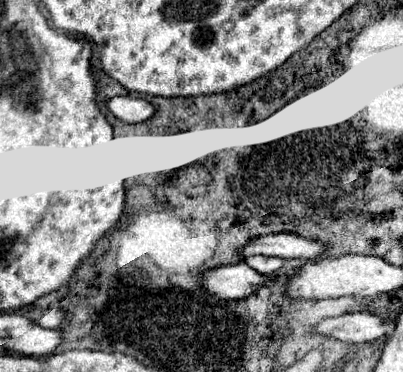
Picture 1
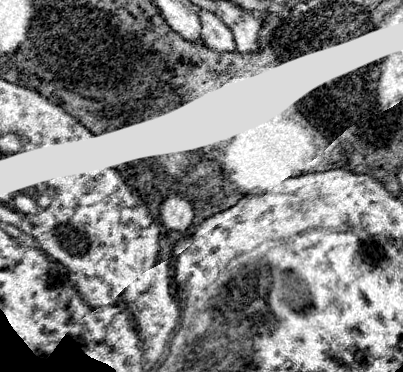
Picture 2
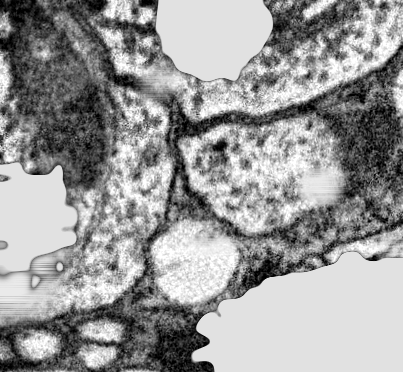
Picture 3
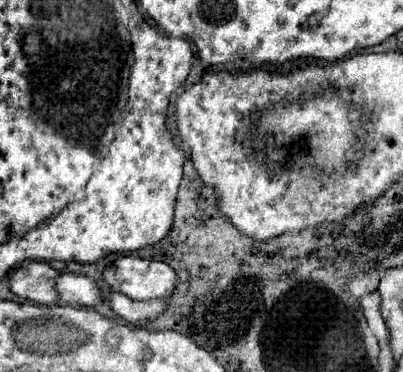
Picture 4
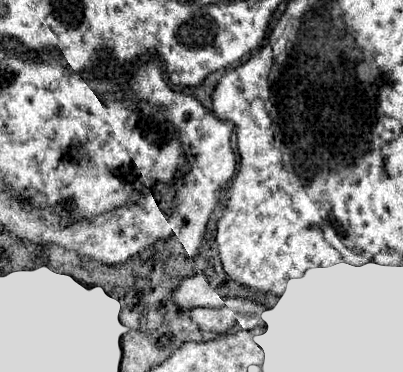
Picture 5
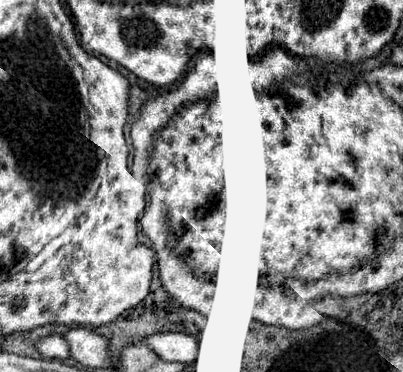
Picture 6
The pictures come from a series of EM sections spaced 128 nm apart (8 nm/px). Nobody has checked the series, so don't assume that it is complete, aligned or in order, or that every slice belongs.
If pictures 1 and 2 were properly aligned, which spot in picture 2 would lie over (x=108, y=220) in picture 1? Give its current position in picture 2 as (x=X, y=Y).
(x=293, y=187)

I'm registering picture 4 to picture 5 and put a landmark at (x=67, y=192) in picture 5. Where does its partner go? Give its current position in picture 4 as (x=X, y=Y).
(x=315, y=188)

